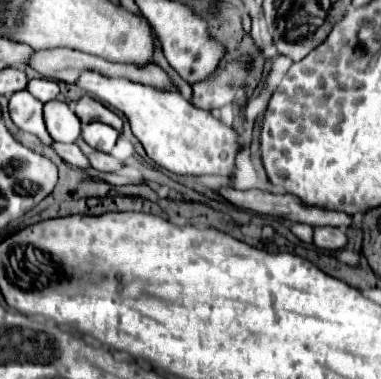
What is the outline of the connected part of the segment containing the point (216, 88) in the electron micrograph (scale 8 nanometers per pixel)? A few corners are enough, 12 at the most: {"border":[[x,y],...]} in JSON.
{"border":[[246,59],[192,85],[190,105],[212,111],[244,97]]}

